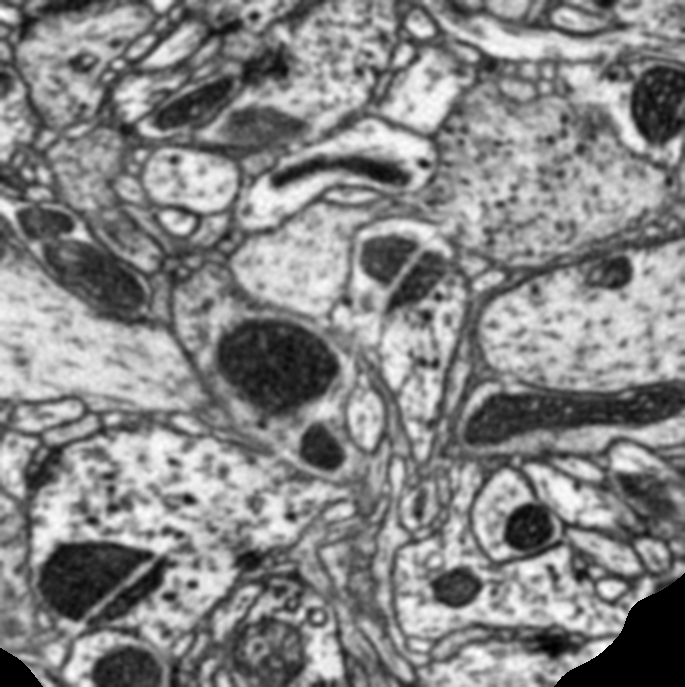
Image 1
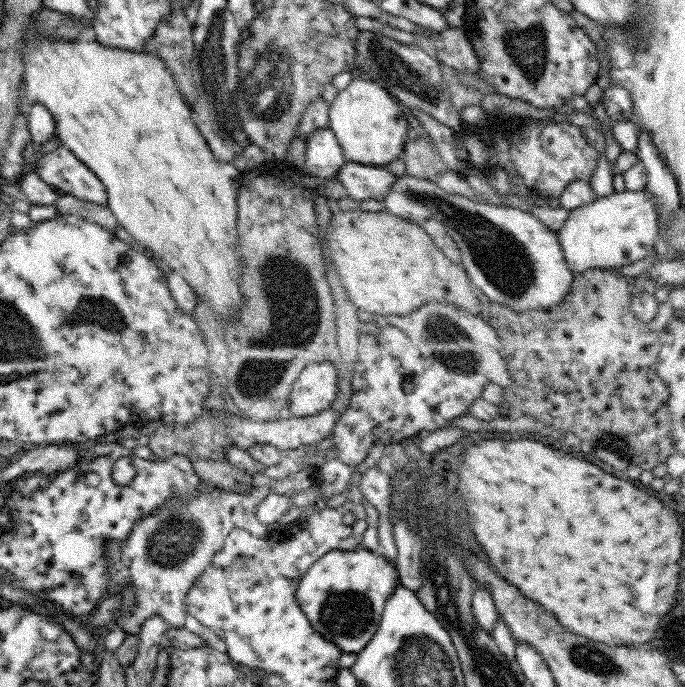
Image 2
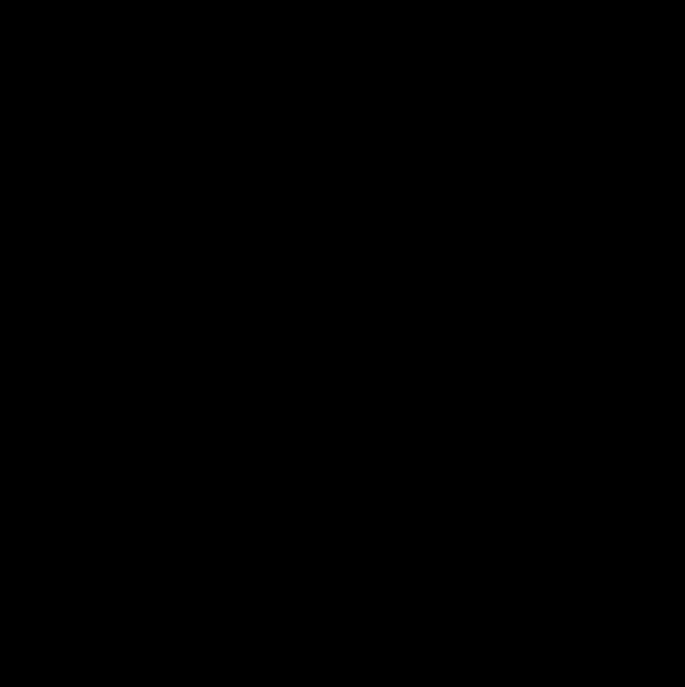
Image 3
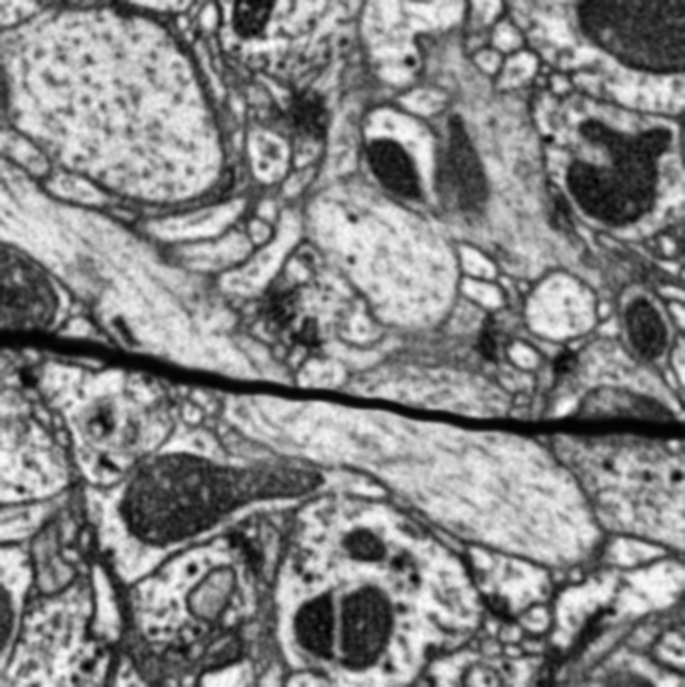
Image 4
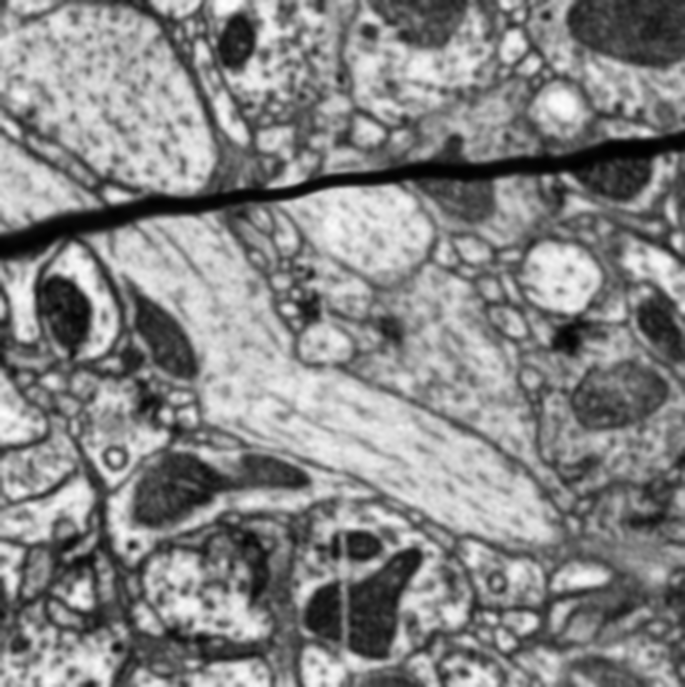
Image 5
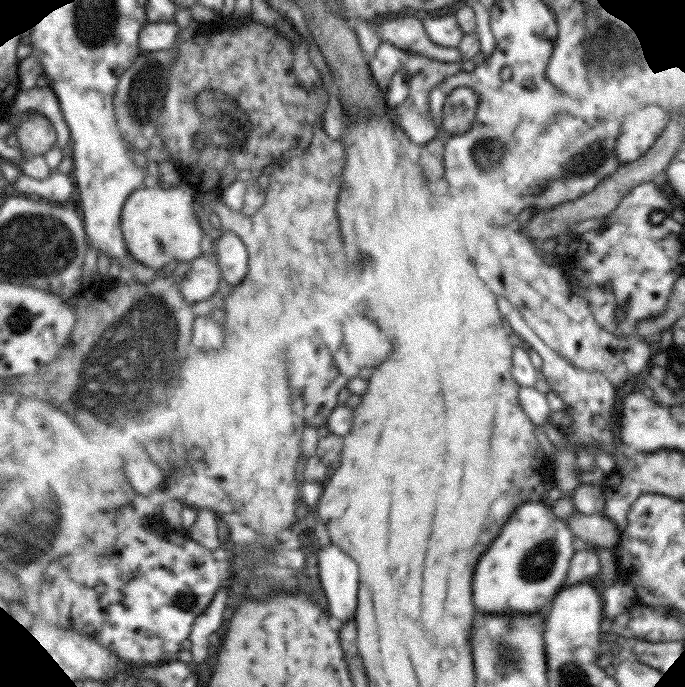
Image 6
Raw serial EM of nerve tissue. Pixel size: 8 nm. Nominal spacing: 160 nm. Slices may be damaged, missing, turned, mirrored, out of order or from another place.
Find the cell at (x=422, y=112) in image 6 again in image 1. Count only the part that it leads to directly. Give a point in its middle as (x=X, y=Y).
(x=33, y=417)

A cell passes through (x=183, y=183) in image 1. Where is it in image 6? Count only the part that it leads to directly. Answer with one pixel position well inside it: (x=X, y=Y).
(x=160, y=228)

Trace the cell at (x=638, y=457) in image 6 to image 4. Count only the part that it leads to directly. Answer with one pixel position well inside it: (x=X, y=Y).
(x=22, y=463)

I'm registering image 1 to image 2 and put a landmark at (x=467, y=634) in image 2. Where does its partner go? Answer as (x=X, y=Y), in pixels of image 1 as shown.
(x=616, y=457)

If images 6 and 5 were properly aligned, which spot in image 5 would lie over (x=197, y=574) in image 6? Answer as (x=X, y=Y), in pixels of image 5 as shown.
(x=245, y=90)

